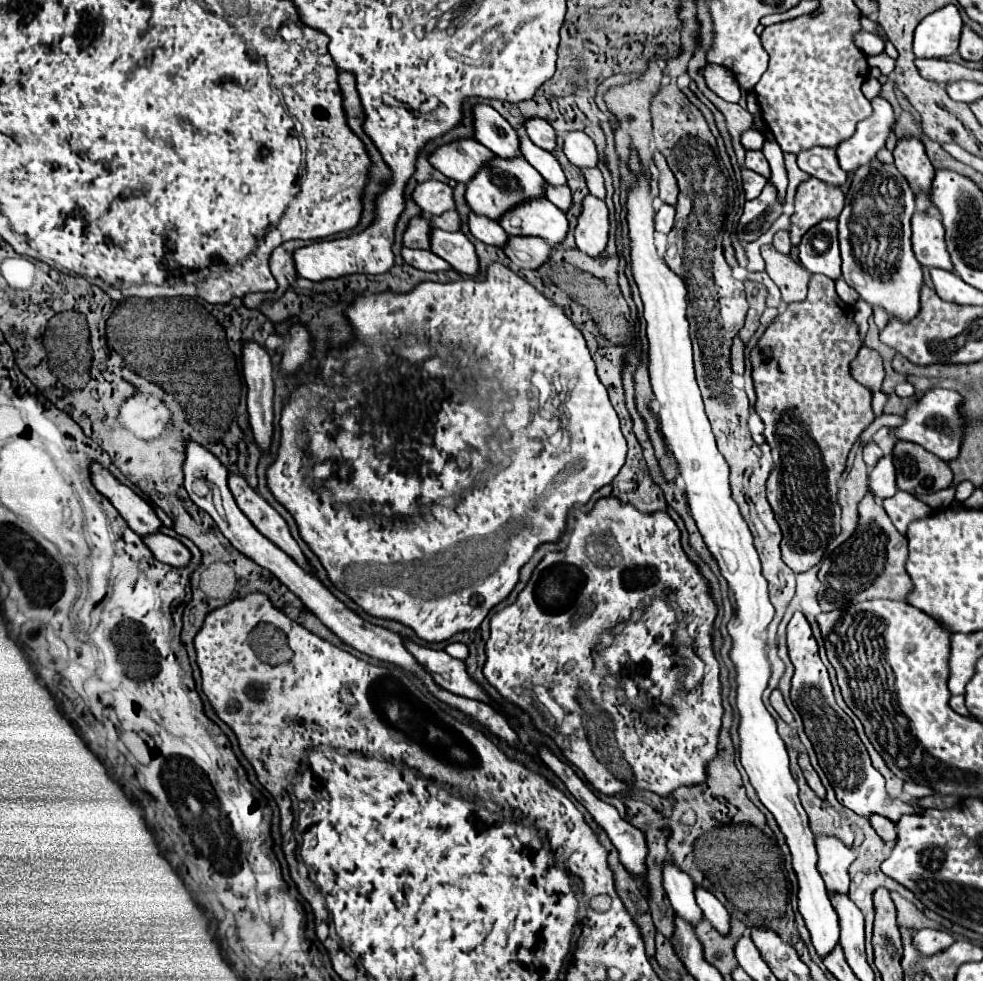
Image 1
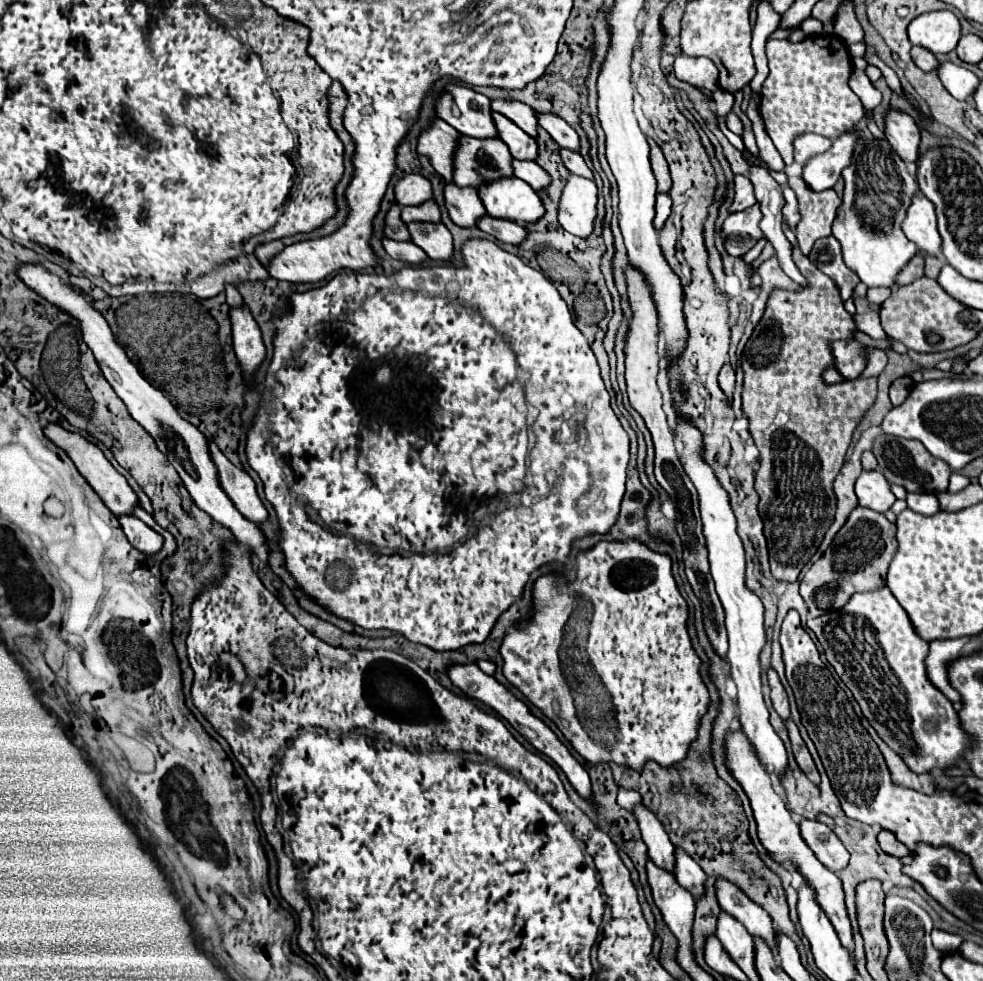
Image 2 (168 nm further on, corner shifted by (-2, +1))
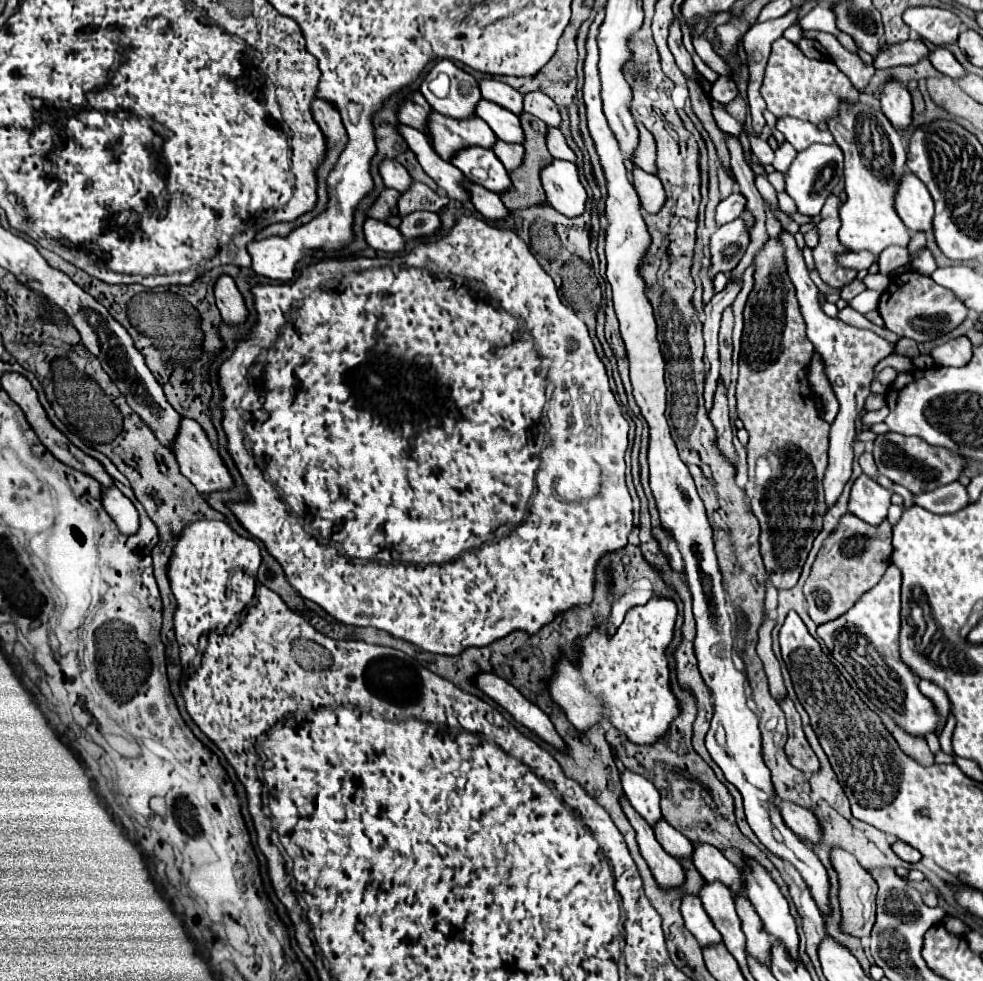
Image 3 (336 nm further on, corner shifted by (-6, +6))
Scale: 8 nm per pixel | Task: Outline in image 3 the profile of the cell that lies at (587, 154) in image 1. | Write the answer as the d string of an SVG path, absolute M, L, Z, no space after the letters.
M527 92L527 94L523 94L523 110L533 114L535 118L543 120L545 124L555 126L555 128L561 122L557 104L549 96L545 96L543 92Z

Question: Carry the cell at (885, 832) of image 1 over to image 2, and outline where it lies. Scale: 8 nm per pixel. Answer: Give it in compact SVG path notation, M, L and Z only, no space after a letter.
M883 829L877 839L879 839L881 849L883 849L885 853L889 853L889 855L895 855L895 857L901 859L901 857L905 857L905 855L911 853L903 843L899 843L899 841L895 839L895 835L893 835L891 831L885 831L885 829Z

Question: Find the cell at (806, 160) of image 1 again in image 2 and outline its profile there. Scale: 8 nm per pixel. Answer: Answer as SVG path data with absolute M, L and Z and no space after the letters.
M801 135L795 139L795 161L805 165L811 157L825 153L831 147L831 139L823 139L819 135Z

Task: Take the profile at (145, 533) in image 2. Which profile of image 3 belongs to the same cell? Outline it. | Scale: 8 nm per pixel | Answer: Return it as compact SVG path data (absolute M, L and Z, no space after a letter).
M101 486L101 504L121 534L133 534L139 528L139 518L133 502L115 486Z

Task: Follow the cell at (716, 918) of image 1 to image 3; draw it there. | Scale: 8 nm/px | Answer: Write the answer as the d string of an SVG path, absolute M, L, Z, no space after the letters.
M661 818L655 826L653 826L655 838L659 840L659 844L675 858L689 858L691 856L691 842L679 832L675 830L671 824L667 824L665 818Z

